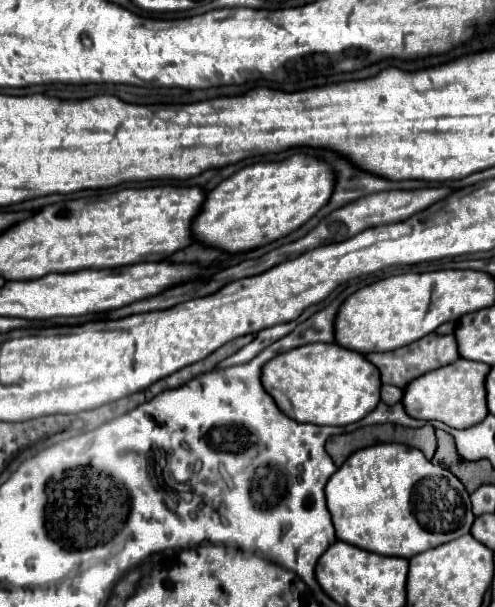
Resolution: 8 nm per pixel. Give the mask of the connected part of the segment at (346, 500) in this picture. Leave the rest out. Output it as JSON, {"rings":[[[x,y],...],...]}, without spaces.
{"rings":[[[378,443],[352,453],[326,485],[336,537],[378,555],[410,559],[470,533],[474,513],[462,481],[428,461],[420,449]]]}

